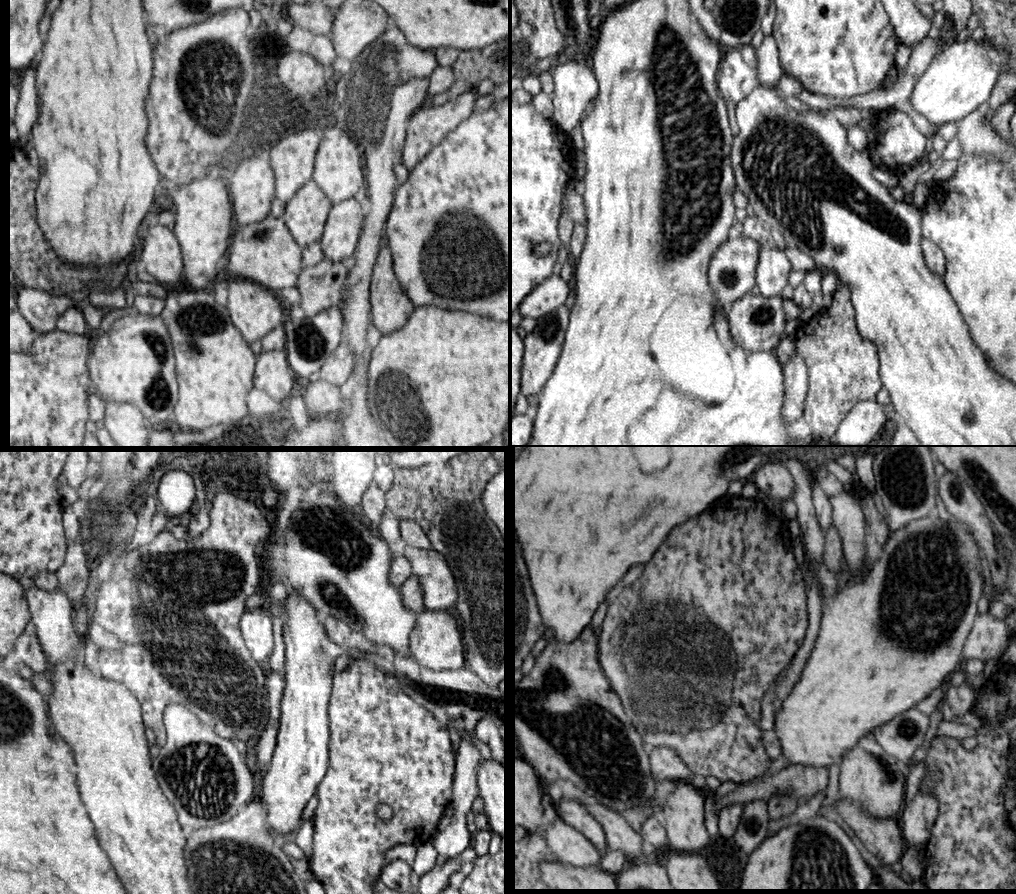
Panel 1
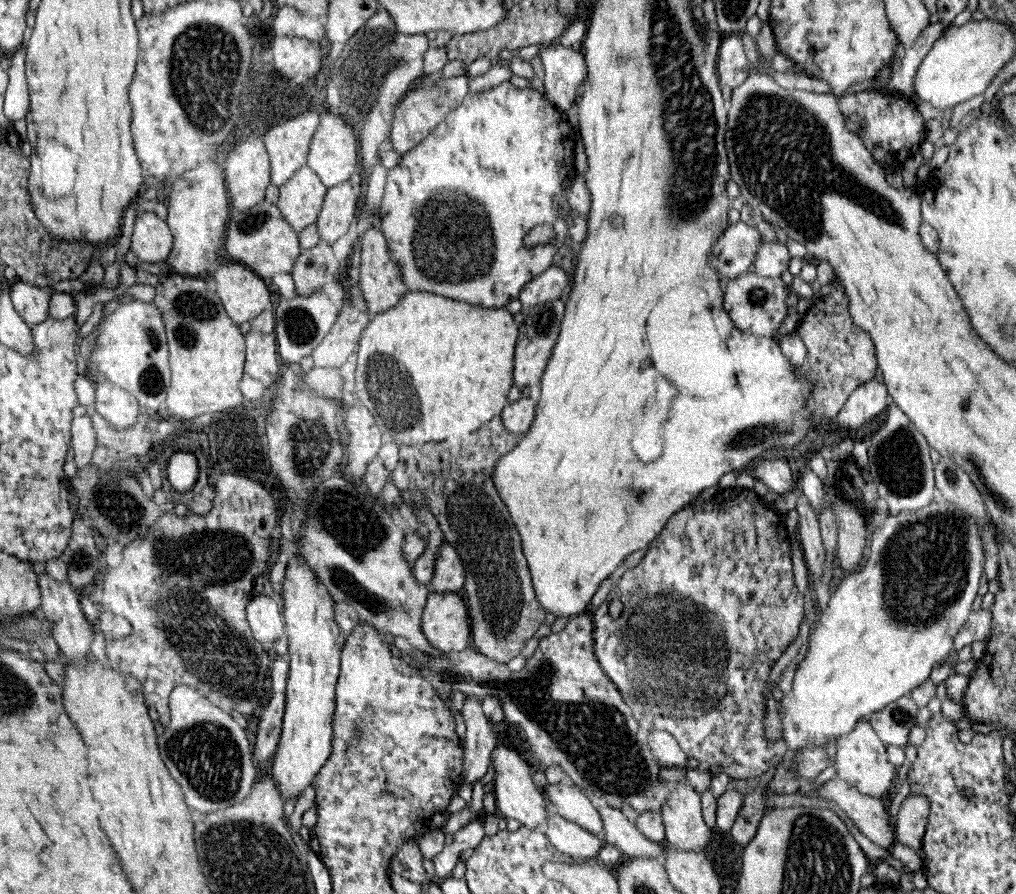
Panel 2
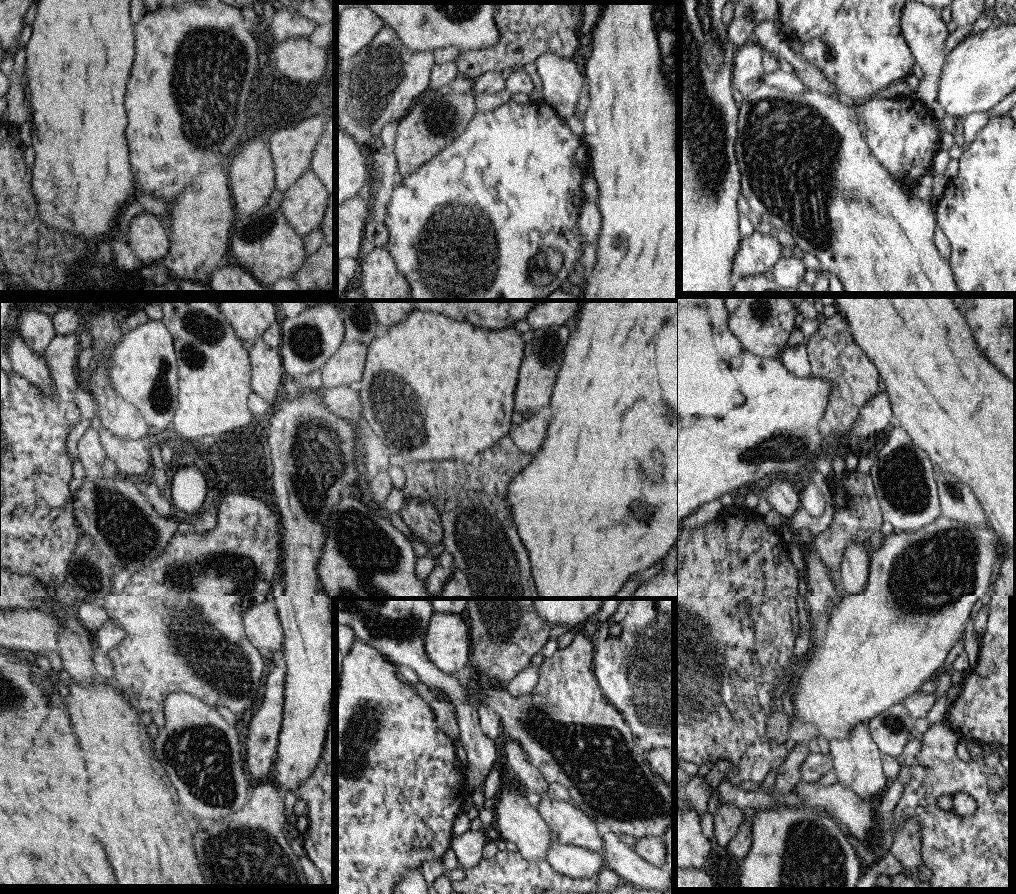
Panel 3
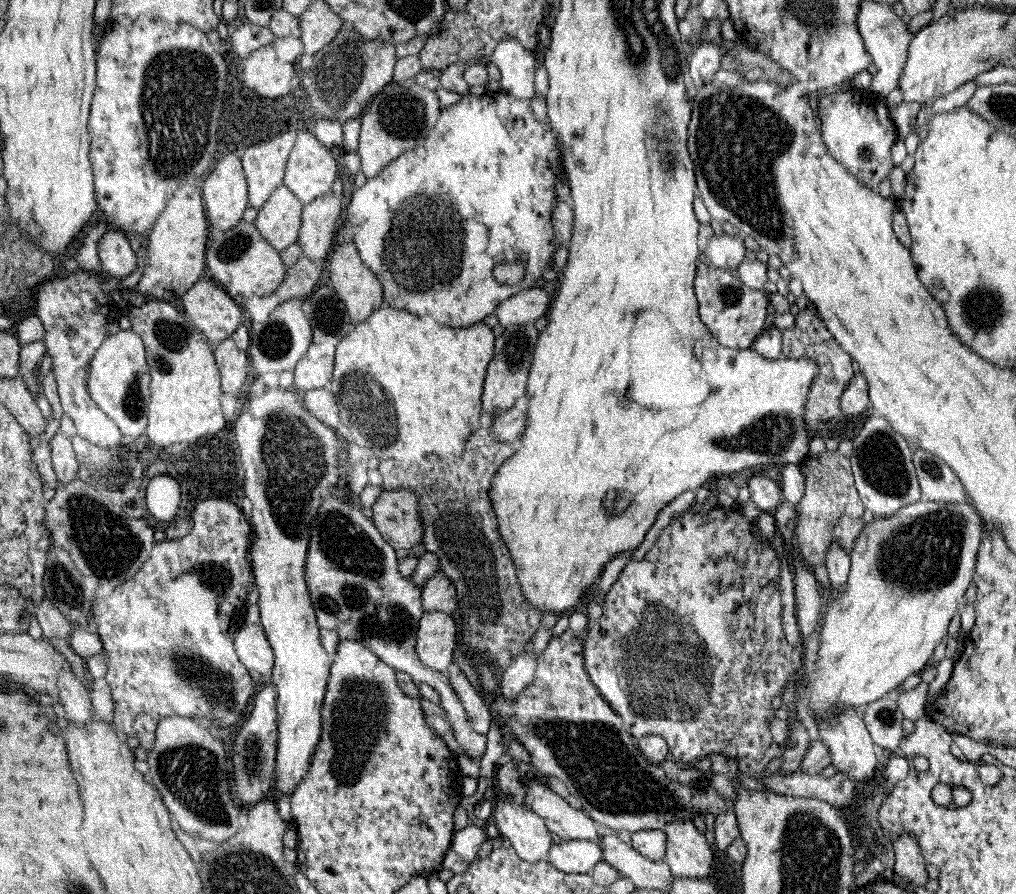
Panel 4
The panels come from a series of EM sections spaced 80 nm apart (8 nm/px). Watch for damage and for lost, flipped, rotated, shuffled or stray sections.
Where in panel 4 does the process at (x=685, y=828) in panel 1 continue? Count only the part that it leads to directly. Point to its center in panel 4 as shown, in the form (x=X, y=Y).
(x=689, y=854)

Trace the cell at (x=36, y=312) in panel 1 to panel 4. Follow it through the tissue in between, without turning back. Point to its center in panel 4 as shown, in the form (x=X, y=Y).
(x=6, y=345)

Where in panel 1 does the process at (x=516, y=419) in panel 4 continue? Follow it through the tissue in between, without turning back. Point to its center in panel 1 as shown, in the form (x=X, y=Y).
(x=518, y=431)

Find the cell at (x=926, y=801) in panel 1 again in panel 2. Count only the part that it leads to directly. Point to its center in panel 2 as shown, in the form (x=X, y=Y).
(x=910, y=825)

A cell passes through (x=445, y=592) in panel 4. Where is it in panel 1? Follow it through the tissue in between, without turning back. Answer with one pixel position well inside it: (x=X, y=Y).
(x=439, y=590)

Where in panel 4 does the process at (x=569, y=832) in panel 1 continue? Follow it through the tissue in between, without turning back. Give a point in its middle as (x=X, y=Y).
(x=572, y=857)

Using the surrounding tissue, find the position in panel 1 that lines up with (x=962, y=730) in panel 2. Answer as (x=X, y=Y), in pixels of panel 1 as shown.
(x=970, y=742)

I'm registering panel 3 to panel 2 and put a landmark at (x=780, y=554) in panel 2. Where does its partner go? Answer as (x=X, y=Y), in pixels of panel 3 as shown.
(x=778, y=572)

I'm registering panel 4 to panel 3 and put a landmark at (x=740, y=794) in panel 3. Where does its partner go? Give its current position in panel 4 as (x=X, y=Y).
(x=732, y=793)

